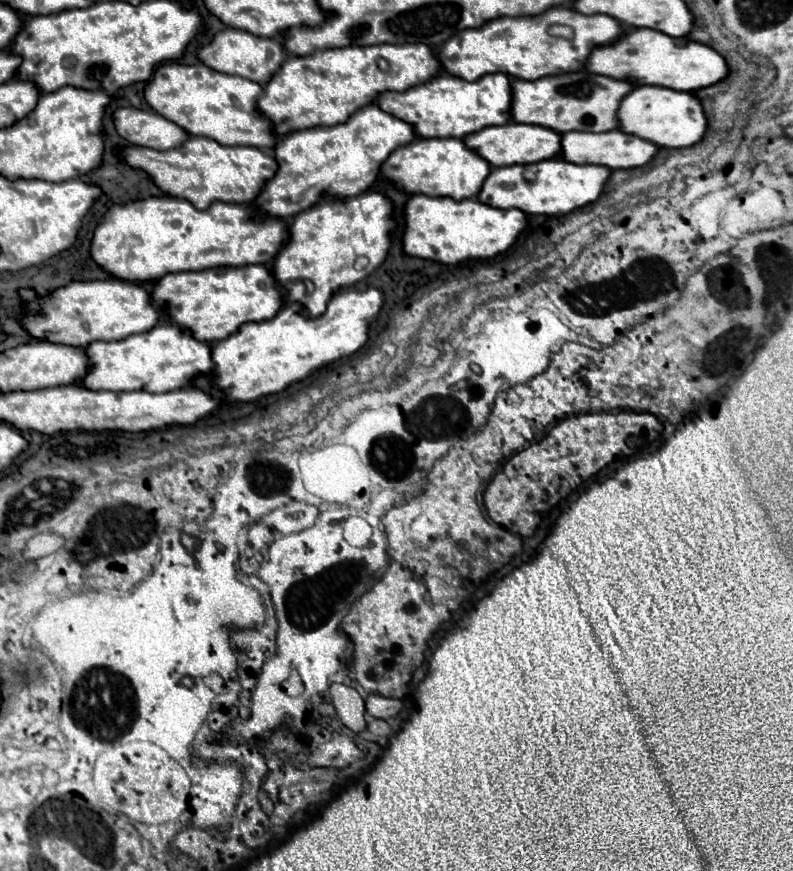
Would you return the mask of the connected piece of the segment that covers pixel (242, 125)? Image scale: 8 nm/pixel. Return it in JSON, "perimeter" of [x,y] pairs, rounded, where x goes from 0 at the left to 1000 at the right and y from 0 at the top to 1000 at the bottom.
{"perimeter":[[[216,71],[201,76],[193,83],[193,90],[183,96],[180,110],[198,131],[221,140],[241,156],[259,156],[276,163],[279,168],[306,165],[344,170],[347,154],[342,140],[322,126],[322,117],[329,103],[332,101],[324,94],[271,83],[256,73],[233,76]]]}

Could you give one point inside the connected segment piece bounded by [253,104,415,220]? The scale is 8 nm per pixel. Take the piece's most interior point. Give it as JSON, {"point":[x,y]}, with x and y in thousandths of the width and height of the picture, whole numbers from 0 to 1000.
{"point":[429,185]}

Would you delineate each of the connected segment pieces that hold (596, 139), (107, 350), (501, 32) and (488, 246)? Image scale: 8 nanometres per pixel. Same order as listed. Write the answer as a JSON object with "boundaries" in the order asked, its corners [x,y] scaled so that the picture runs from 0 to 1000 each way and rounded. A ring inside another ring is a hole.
{"boundaries":[[[[768,149],[768,152],[715,152],[707,156],[707,181],[723,188],[753,188],[753,191],[765,191],[770,195],[778,193],[803,193],[816,188],[823,177],[828,175],[828,168],[808,161],[803,156],[788,154],[783,149]]],[[[216,370],[198,372],[180,383],[168,383],[148,393],[115,393],[107,397],[107,406],[110,429],[105,432],[102,443],[110,448],[216,450],[236,443],[248,429],[269,425],[266,397],[246,390],[241,381]]],[[[700,7],[680,18],[634,18],[629,23],[614,25],[609,32],[589,32],[569,41],[556,53],[556,57],[551,60],[551,69],[564,85],[584,92],[604,92],[604,87],[624,83],[657,92],[680,92],[685,87],[735,80],[745,55],[750,51],[770,51],[770,46],[776,46],[776,41],[783,41],[783,37],[783,28],[765,16],[738,18],[718,7]],[[700,28],[720,30],[725,44],[712,46],[705,41],[695,41],[692,32]]],[[[521,223],[513,230],[508,250],[508,289],[513,294],[549,299],[556,303],[576,303],[591,296],[622,296],[637,289],[665,257],[662,246],[649,239],[629,241],[602,232],[602,227],[574,232],[569,227],[544,227],[536,223]]]]}

